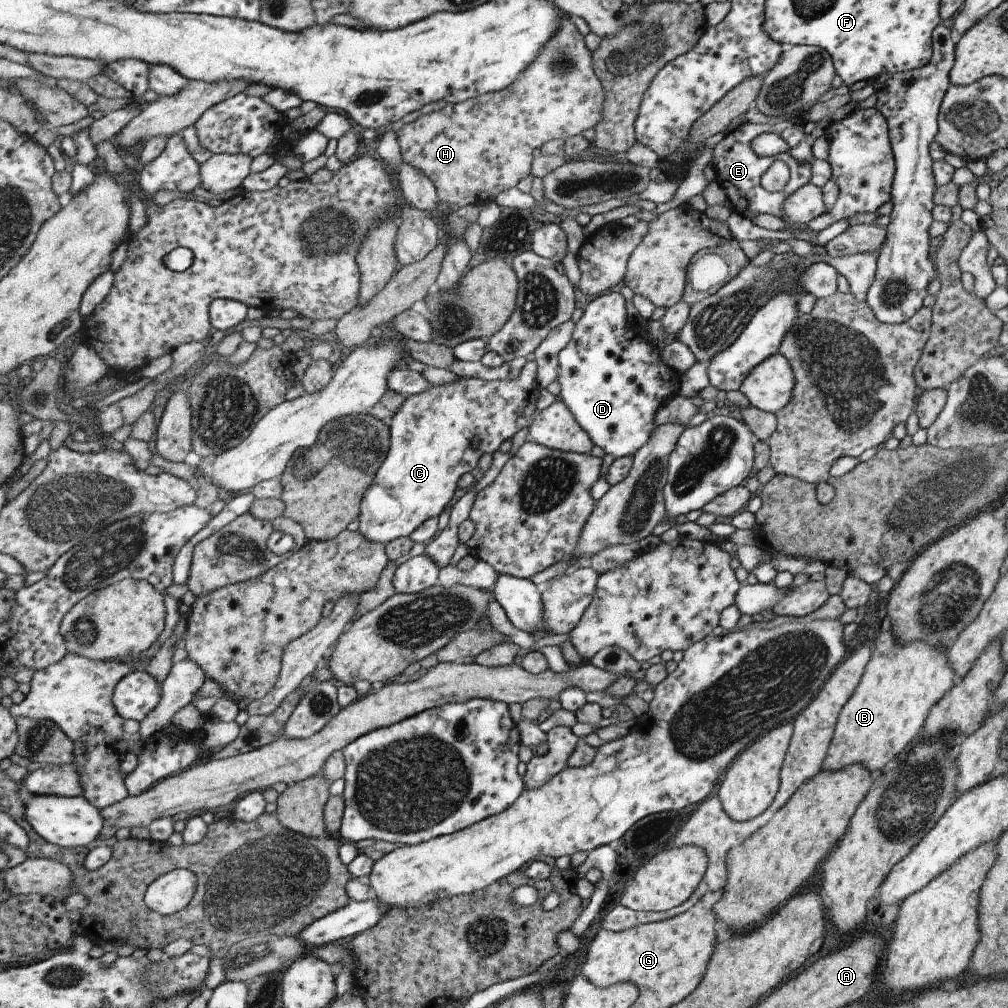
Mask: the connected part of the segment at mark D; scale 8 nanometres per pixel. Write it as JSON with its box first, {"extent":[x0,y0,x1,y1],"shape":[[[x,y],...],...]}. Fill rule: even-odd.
{"extent":[556,292,681,458],"shape":[[[609,292],[593,298],[583,308],[581,317],[574,323],[570,339],[556,356],[556,380],[560,388],[557,398],[570,409],[574,419],[590,435],[594,445],[614,458],[633,456],[634,452],[650,439],[650,434],[655,428],[653,415],[667,398],[672,399],[678,395],[681,376],[667,368],[660,361],[659,355],[653,353],[644,335],[644,325],[628,322],[623,304],[624,299],[619,292]]]}

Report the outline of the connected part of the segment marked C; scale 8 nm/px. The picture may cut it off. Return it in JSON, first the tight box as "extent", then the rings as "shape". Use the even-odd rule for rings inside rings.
{"extent":[359,360,541,543],"shape":[[[537,360],[526,361],[524,367],[520,370],[518,377],[497,379],[494,381],[485,380],[479,377],[460,377],[456,381],[442,385],[431,385],[427,387],[423,392],[413,393],[406,398],[402,409],[395,413],[390,422],[391,440],[390,449],[385,459],[385,462],[381,465],[379,472],[376,474],[374,483],[371,484],[369,490],[366,492],[365,498],[361,504],[361,514],[359,518],[359,530],[366,536],[370,541],[376,543],[390,543],[392,540],[409,537],[413,534],[419,526],[421,526],[428,518],[438,517],[439,514],[443,514],[443,510],[451,504],[451,500],[455,498],[455,492],[461,477],[467,473],[476,473],[479,466],[479,460],[481,456],[488,452],[493,454],[499,450],[499,446],[503,442],[513,438],[517,432],[521,432],[523,428],[528,428],[534,421],[534,418],[538,414],[538,400],[539,400],[539,387],[541,386],[538,381],[538,362]],[[480,436],[482,441],[478,444],[478,447],[473,446],[473,437]]]}

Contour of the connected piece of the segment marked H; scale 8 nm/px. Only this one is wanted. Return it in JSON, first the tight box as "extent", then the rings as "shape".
{"extent":[398,12,604,209],"shape":[[[562,12],[561,30],[547,42],[545,50],[534,60],[533,67],[506,89],[482,94],[462,103],[446,103],[436,112],[421,115],[403,125],[398,132],[402,157],[415,168],[422,170],[437,187],[443,202],[454,209],[475,203],[495,201],[500,192],[517,186],[532,174],[533,150],[553,139],[565,140],[597,126],[602,118],[604,90],[591,70],[590,51],[583,43],[583,35],[573,25],[570,14]]]}

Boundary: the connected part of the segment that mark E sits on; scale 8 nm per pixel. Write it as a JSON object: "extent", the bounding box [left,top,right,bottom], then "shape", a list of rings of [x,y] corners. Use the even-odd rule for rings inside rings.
{"extent":[710,117,810,219],"shape":[[[795,117],[794,120],[787,119],[786,121],[780,121],[772,124],[753,124],[753,123],[741,123],[731,132],[724,135],[722,140],[717,143],[713,150],[712,159],[710,164],[715,170],[715,179],[719,186],[723,189],[727,200],[730,202],[732,208],[738,213],[744,214],[750,219],[757,212],[762,212],[763,214],[772,214],[776,217],[781,215],[784,216],[784,211],[782,210],[782,204],[786,199],[786,196],[791,194],[794,190],[797,190],[800,186],[809,182],[810,179],[810,163],[799,164],[796,162],[791,155],[789,155],[789,149],[795,148],[797,143],[805,135],[803,134],[803,119]],[[762,132],[772,132],[773,134],[778,134],[788,146],[788,150],[776,154],[770,157],[759,157],[756,156],[749,146],[749,142],[755,138],[758,134]],[[773,160],[782,160],[789,170],[789,179],[783,188],[779,191],[768,192],[761,187],[759,183],[759,178],[761,174],[769,168],[769,165]]]}

